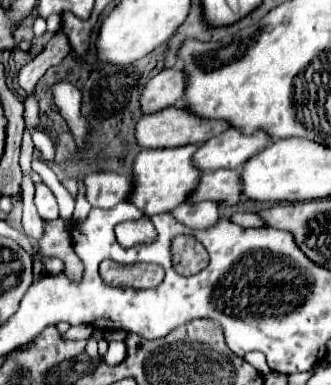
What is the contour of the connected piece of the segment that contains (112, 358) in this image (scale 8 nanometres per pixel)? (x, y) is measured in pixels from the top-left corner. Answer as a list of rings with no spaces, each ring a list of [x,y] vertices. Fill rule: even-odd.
[[[110,342],[110,348],[104,356],[104,362],[108,366],[116,366],[116,364],[124,362],[124,358],[126,358],[126,344],[124,342]]]

